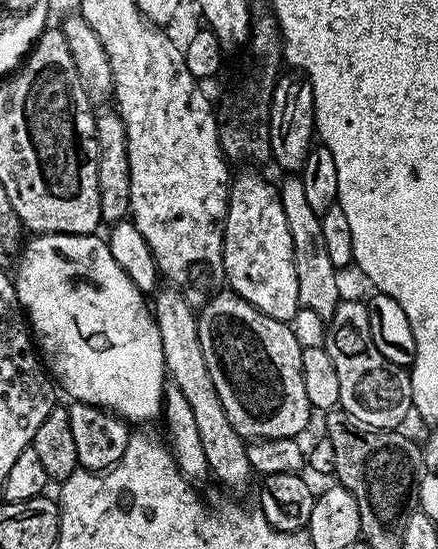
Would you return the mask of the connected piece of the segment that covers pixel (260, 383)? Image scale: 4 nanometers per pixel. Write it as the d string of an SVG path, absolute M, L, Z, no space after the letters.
M229 289L219 290L210 296L210 299L200 308L196 315L198 332L200 333L200 349L204 349L204 362L208 364L208 373L212 373L212 382L216 385L216 393L220 393L220 405L224 405L224 413L228 413L228 421L232 421L232 429L240 433L243 439L253 441L256 439L293 439L302 430L312 423L312 408L308 401L308 393L304 393L304 373L302 372L302 349L296 339L290 323L282 323L278 319L260 313L248 301L241 299L237 293Z

